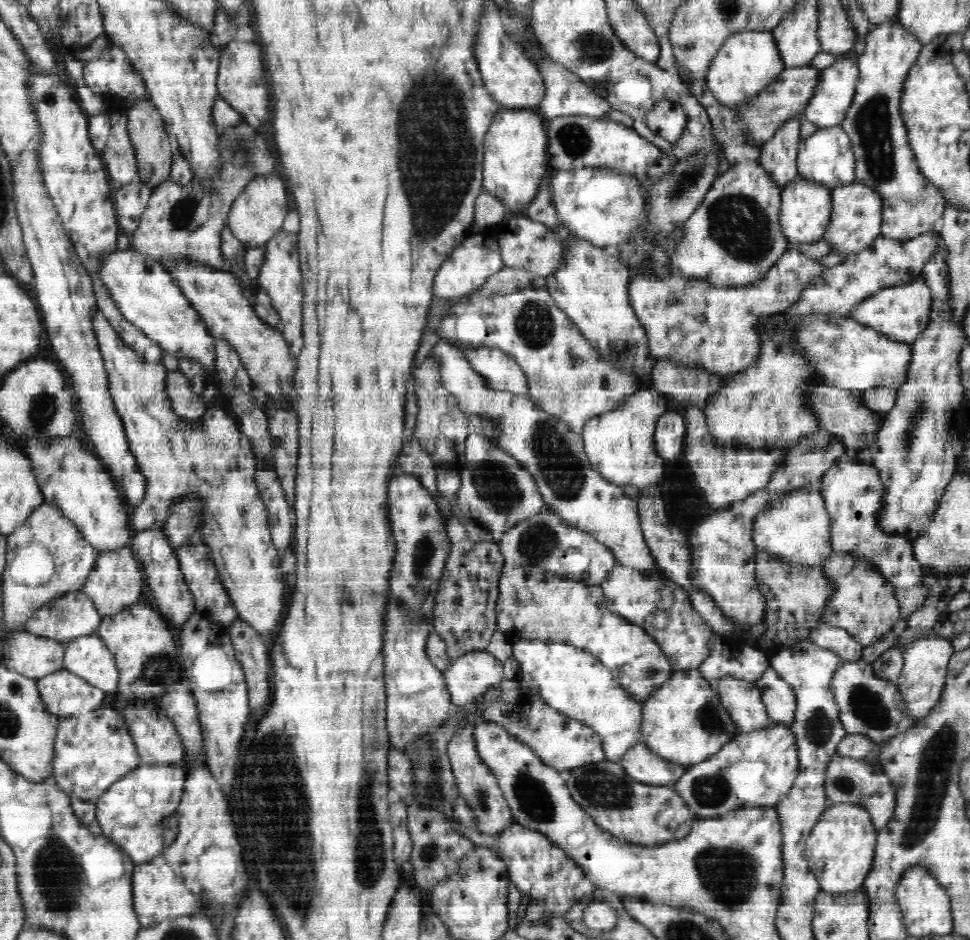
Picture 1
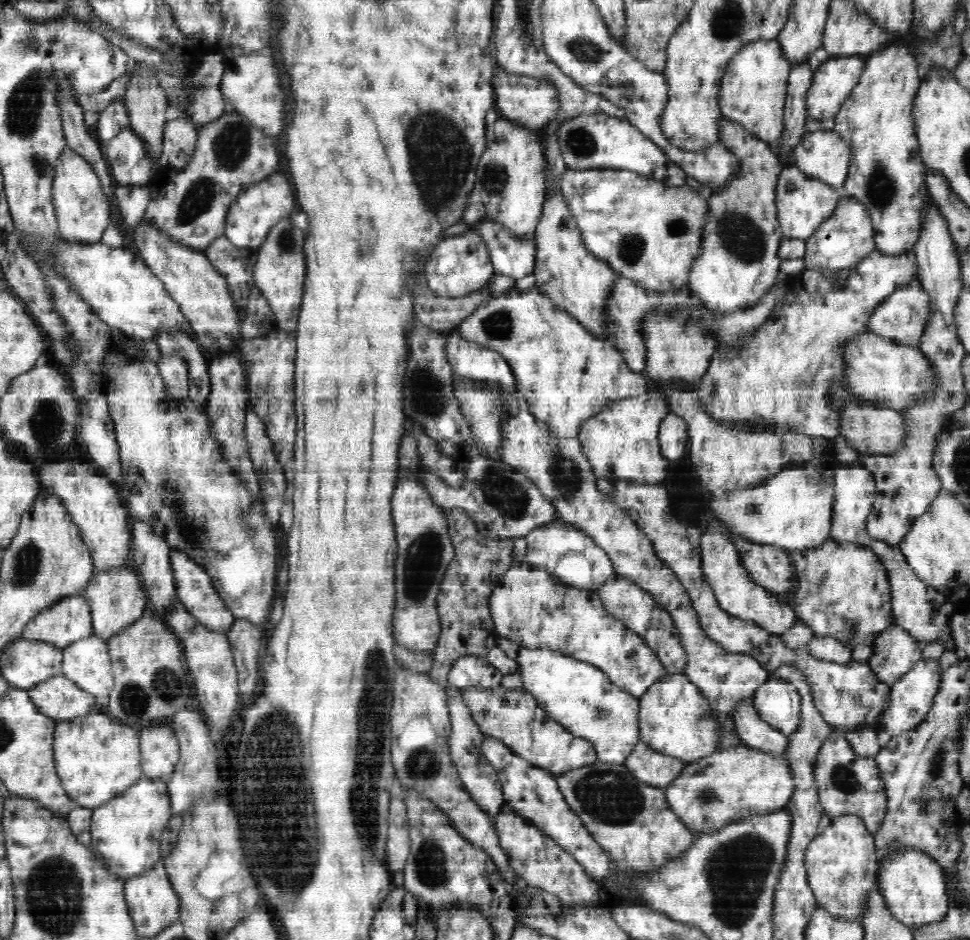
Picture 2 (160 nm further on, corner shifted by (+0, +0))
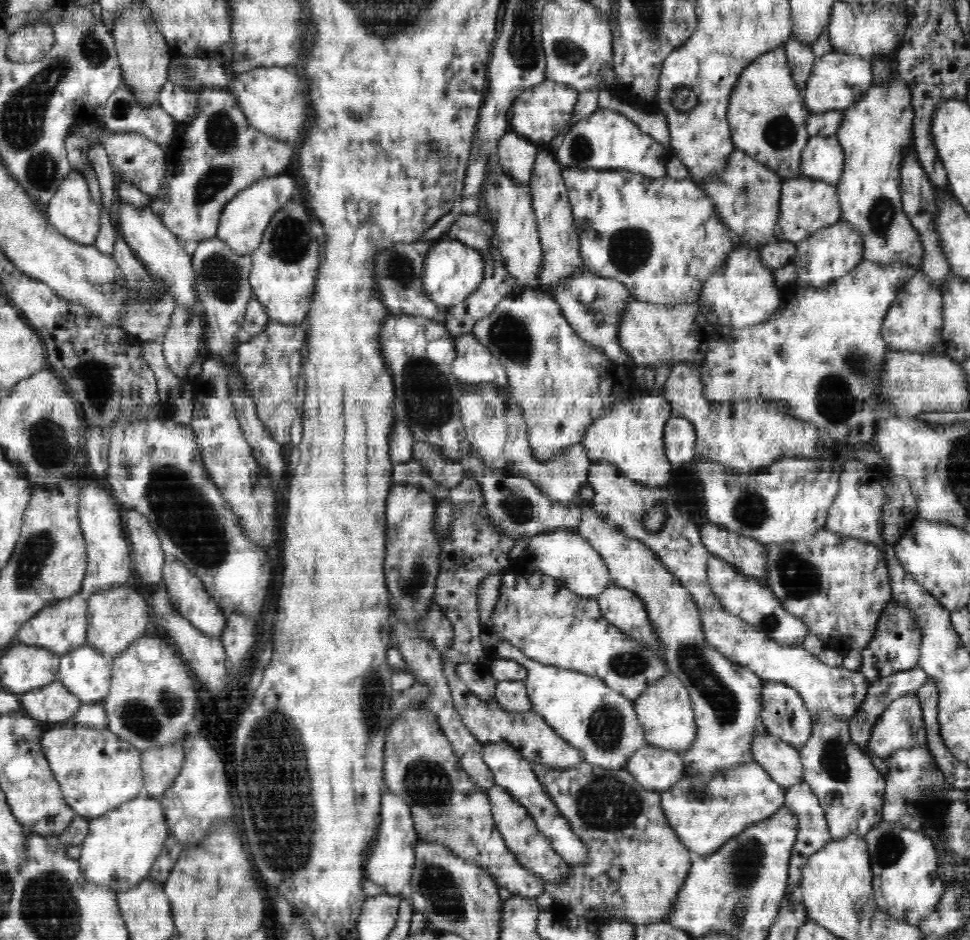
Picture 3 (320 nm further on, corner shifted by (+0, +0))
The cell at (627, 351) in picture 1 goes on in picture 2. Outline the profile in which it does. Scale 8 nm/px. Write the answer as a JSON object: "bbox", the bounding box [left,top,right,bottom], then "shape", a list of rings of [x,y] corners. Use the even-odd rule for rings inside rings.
{"bbox":[534,188,622,341],"shape":[[[560,188],[554,190],[545,190],[546,202],[544,202],[543,212],[540,221],[537,222],[534,238],[539,248],[539,254],[536,258],[536,266],[534,268],[535,285],[543,295],[546,295],[557,309],[564,310],[569,317],[576,318],[578,322],[588,332],[598,337],[601,341],[609,340],[606,325],[606,299],[609,297],[613,284],[622,274],[615,270],[608,262],[604,262],[598,256],[592,256],[592,252],[584,246],[581,231],[577,228],[577,222],[573,219],[573,215],[569,211],[569,207],[565,203],[565,199],[561,195]]]}

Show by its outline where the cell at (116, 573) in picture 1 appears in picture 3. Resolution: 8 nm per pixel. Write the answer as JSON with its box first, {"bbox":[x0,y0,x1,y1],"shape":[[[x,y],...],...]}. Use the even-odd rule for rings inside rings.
{"bbox":[85,582,150,659],"shape":[[[131,582],[118,583],[117,586],[96,591],[87,601],[88,630],[85,642],[101,654],[108,654],[116,659],[134,639],[145,634],[150,620],[148,606],[146,600],[131,587]]]}

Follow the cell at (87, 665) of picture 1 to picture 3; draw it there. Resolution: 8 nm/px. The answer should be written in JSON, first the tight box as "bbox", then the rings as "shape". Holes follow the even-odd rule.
{"bbox":[59,643,113,704],"shape":[[[87,643],[77,647],[60,657],[59,681],[66,686],[72,694],[79,696],[82,704],[101,702],[108,697],[111,688],[113,657],[101,654],[95,647]]]}

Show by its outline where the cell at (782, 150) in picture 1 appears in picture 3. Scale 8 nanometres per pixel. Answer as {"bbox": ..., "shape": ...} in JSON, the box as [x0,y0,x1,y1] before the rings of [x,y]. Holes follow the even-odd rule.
{"bbox":[784,35,817,92],"shape":[[[791,35],[784,45],[792,80],[796,83],[796,89],[803,92],[817,56],[812,52],[810,43],[796,42]]]}

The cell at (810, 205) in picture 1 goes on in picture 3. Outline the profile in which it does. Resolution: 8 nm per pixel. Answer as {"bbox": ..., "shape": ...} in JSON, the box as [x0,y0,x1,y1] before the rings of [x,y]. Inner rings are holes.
{"bbox":[777,176,841,244],"shape":[[[806,176],[782,181],[777,224],[780,225],[781,234],[786,241],[800,244],[811,238],[816,231],[840,220],[841,210],[836,185],[815,181]]]}

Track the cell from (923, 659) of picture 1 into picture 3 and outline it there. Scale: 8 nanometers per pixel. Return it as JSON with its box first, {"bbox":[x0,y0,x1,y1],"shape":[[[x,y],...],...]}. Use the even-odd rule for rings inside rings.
{"bbox":[864,693,927,760],"shape":[[[911,693],[909,696],[898,698],[892,702],[878,718],[874,730],[872,730],[871,740],[868,742],[868,746],[864,747],[867,757],[884,760],[900,747],[924,742],[927,731],[923,716],[917,693]]]}

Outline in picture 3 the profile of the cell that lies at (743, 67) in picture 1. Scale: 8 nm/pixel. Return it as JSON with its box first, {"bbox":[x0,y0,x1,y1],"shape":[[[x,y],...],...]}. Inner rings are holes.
{"bbox":[727,44,812,181],"shape":[[[784,44],[748,63],[729,95],[727,119],[735,148],[767,166],[782,181],[801,176],[801,154],[811,137],[806,131],[806,118],[812,112],[806,108],[804,95],[792,80]]]}

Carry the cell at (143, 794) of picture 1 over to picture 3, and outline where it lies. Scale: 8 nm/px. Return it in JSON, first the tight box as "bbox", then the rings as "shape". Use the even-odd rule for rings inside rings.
{"bbox":[80,793,168,893],"shape":[[[142,793],[90,820],[88,834],[81,842],[80,872],[91,882],[108,886],[116,893],[124,892],[147,878],[168,836],[161,800]]]}

